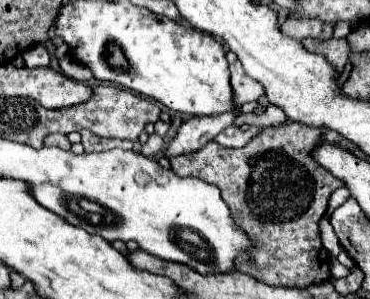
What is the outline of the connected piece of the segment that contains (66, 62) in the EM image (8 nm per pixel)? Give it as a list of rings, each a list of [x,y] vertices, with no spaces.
[[[72,58],[60,60],[60,70],[62,70],[64,76],[68,76],[72,80],[78,80],[78,82],[88,82],[88,80],[94,78],[88,68],[84,68],[82,64],[76,64]]]

